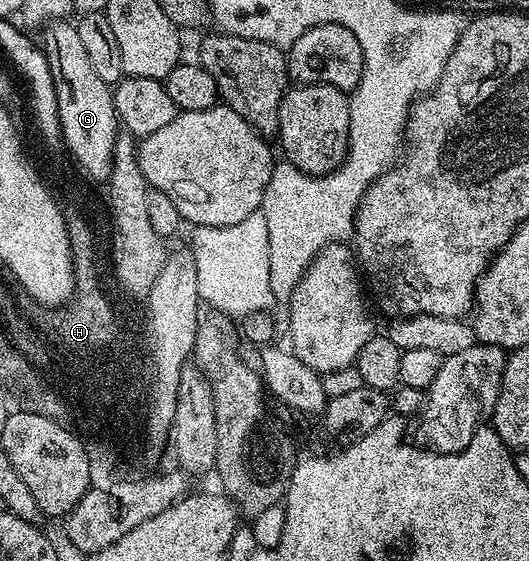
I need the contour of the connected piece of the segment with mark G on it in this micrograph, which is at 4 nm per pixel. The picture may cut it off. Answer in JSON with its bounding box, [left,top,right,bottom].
[43,18,119,181]

